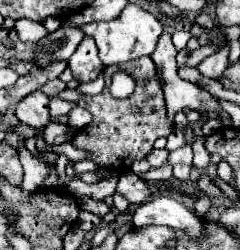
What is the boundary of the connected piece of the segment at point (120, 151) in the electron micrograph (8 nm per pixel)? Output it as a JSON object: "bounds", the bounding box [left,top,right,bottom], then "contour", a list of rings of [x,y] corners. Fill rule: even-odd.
{"bounds":[77,56,171,172],"contour":[[[149,56],[125,62],[121,66],[107,66],[103,70],[105,84],[111,84],[111,76],[117,72],[117,68],[127,70],[135,82],[135,92],[125,98],[117,100],[109,94],[109,90],[103,90],[97,96],[81,96],[77,102],[81,108],[89,110],[93,114],[93,122],[85,128],[81,128],[81,148],[91,154],[91,160],[101,164],[103,168],[113,168],[117,172],[127,172],[133,162],[145,158],[153,150],[153,142],[161,136],[169,136],[171,124],[167,120],[167,108],[165,98],[159,88],[159,82],[155,78],[155,64]]]}

